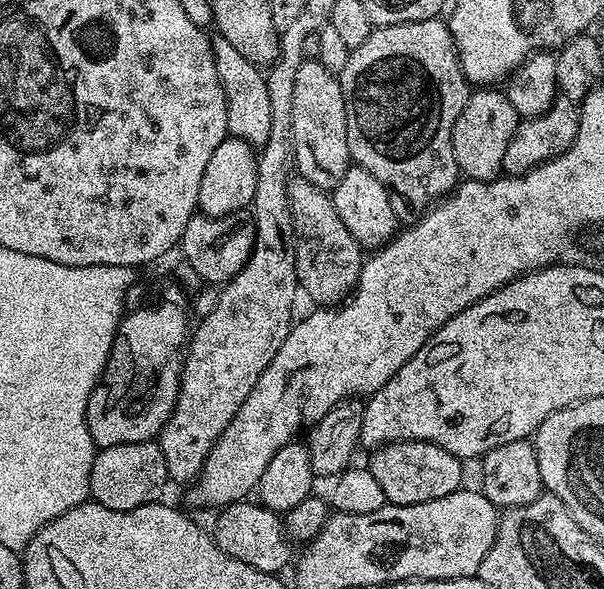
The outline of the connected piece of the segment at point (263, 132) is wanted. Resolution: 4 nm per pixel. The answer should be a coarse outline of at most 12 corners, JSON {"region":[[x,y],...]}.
{"region":[[213,39],[227,135],[261,148],[272,132],[265,73]]}

